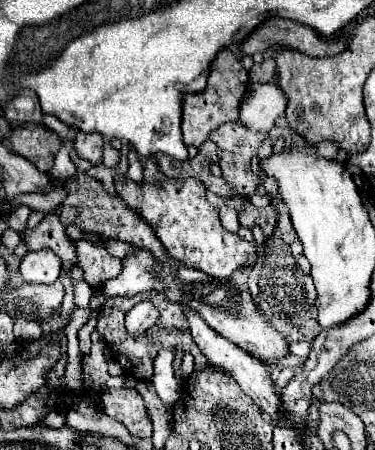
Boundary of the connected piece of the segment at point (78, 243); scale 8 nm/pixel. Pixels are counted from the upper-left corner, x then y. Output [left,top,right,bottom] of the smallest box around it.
[73,238,121,290]

